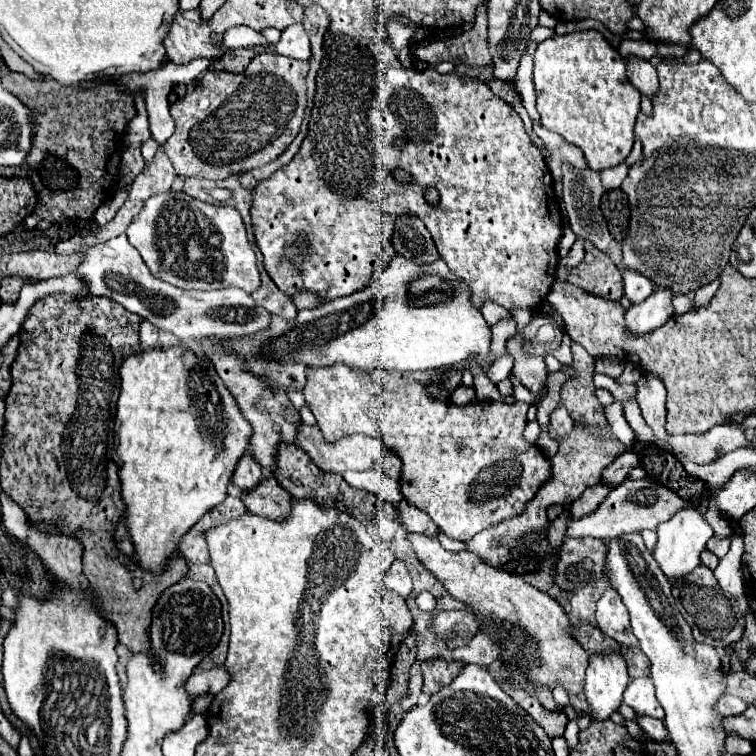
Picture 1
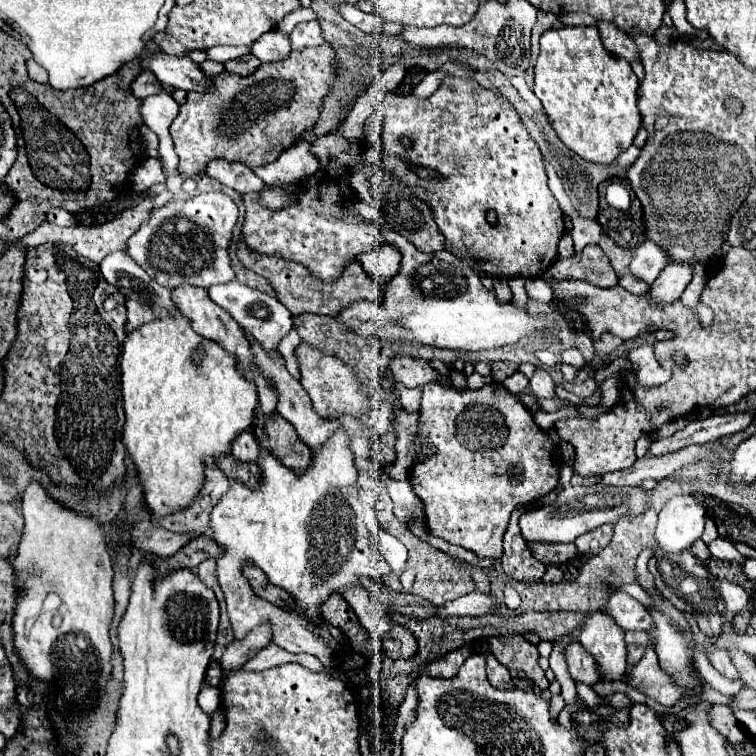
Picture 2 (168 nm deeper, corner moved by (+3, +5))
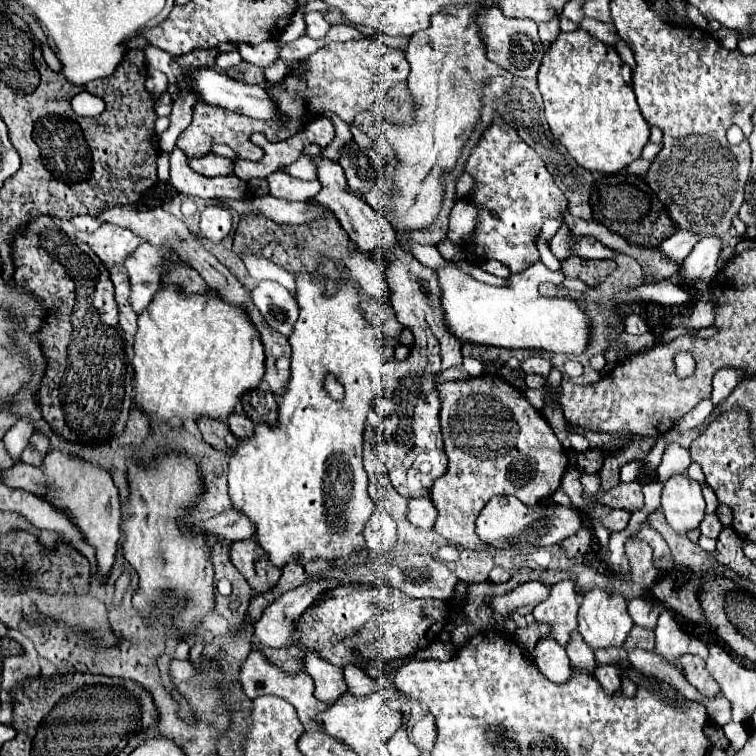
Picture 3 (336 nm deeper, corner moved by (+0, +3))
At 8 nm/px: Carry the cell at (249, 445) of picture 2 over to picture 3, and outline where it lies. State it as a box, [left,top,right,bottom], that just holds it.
[228,412,254,438]

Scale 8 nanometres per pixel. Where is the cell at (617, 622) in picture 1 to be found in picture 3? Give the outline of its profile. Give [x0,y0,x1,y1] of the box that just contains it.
[628,598,662,630]

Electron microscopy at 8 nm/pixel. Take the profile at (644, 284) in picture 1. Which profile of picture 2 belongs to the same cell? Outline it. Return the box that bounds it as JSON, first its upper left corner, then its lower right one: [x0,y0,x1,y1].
[627,240,669,284]

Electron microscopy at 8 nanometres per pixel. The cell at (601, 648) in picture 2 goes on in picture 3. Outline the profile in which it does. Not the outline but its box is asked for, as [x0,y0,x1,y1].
[578,590,634,650]

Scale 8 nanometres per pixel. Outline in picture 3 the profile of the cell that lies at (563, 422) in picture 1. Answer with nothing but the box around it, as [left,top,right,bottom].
[522,356,552,376]

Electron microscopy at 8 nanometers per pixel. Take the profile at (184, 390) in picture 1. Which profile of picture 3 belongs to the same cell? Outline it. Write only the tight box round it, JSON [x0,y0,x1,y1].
[134,284,264,422]

